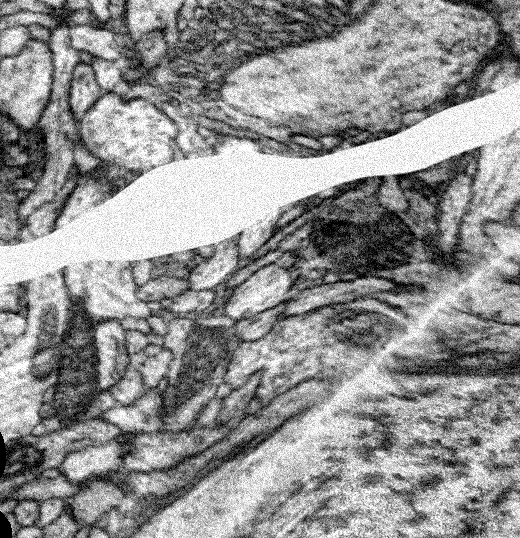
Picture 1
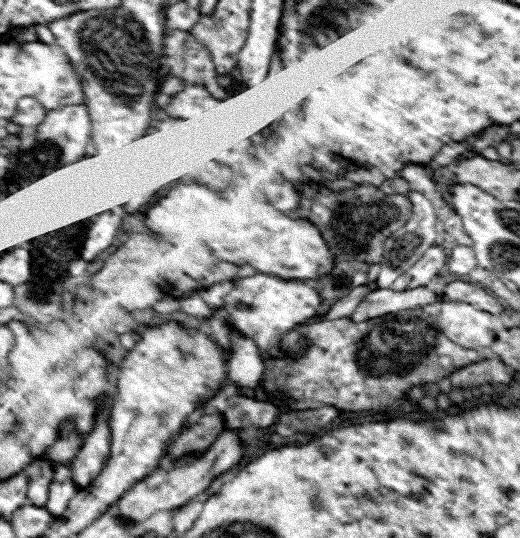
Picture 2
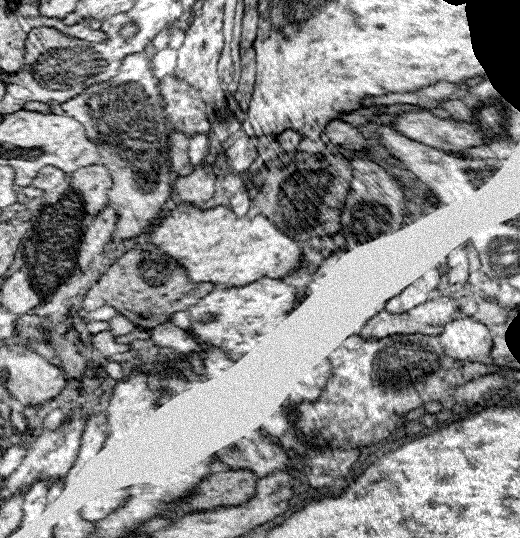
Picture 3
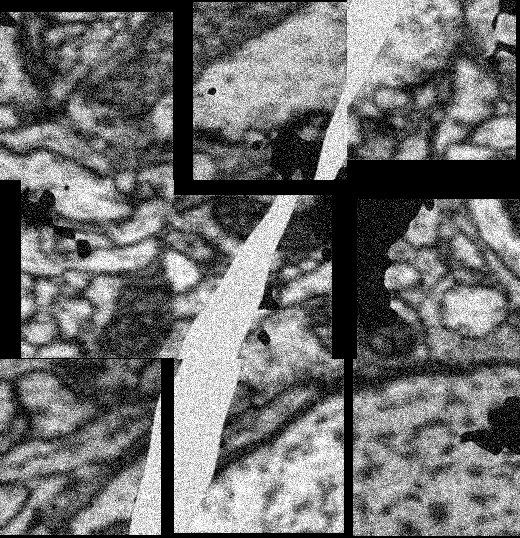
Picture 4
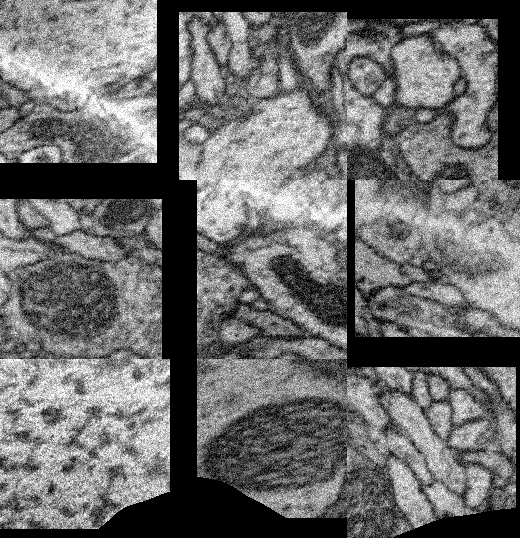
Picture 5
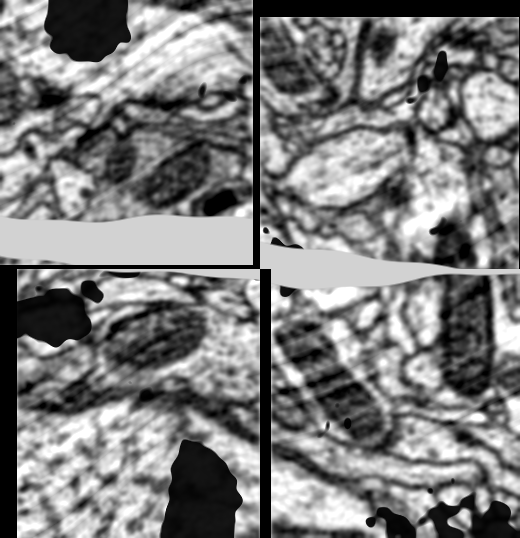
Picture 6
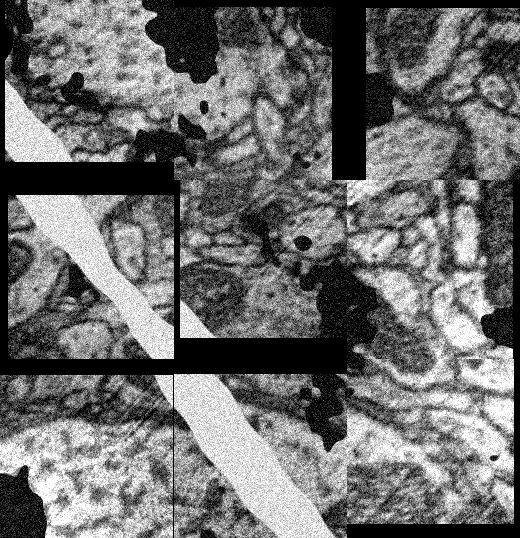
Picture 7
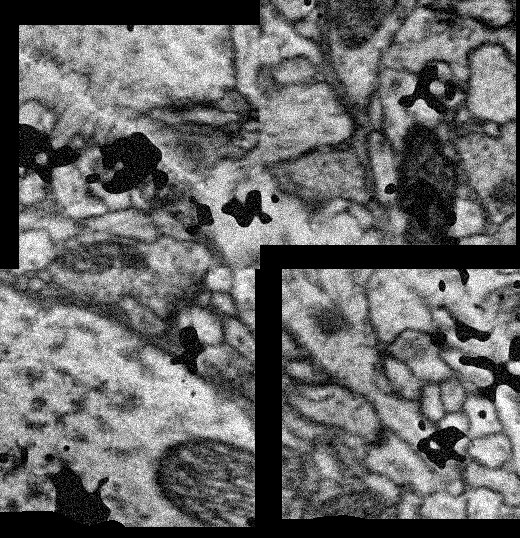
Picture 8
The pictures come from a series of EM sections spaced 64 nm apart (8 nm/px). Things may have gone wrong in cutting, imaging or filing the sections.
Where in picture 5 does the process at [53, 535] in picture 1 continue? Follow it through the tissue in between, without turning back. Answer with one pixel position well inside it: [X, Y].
[388, 371]

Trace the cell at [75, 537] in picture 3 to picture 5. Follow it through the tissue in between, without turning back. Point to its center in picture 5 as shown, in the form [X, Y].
[420, 392]

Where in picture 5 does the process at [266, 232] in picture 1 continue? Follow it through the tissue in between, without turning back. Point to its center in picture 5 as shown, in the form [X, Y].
[205, 75]

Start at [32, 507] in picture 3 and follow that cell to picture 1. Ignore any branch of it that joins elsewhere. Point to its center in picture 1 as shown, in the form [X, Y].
[28, 512]

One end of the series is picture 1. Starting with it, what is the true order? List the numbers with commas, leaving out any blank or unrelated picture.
1, 4, 6, 7, 5, 8, 2, 3

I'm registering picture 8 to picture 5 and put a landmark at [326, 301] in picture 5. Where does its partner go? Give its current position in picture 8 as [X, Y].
[322, 314]

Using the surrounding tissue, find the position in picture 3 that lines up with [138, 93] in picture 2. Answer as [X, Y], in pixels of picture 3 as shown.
[153, 153]

